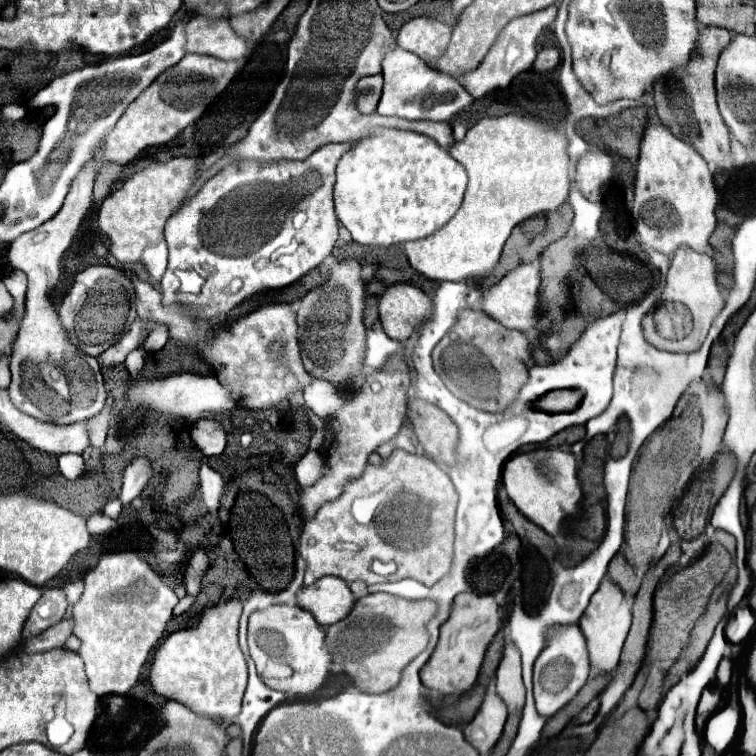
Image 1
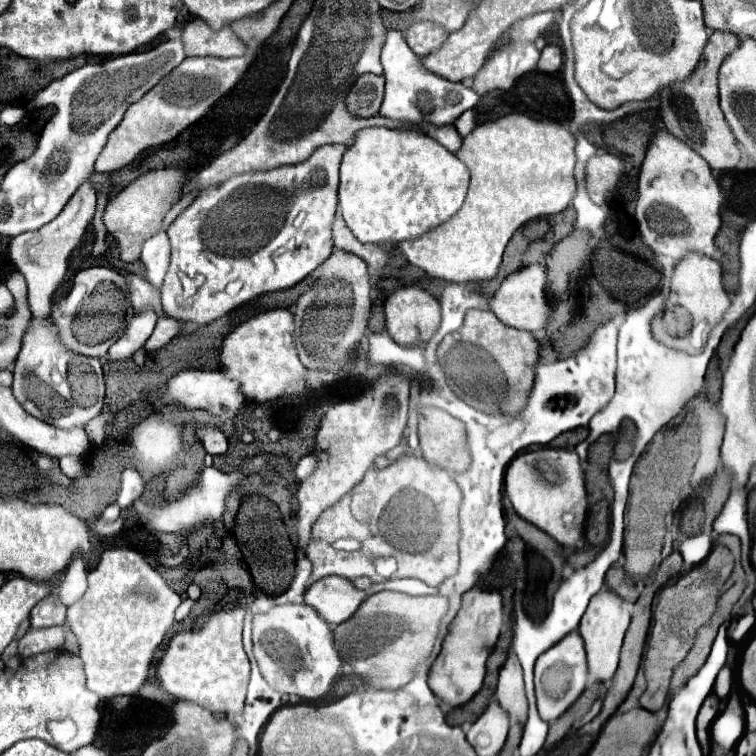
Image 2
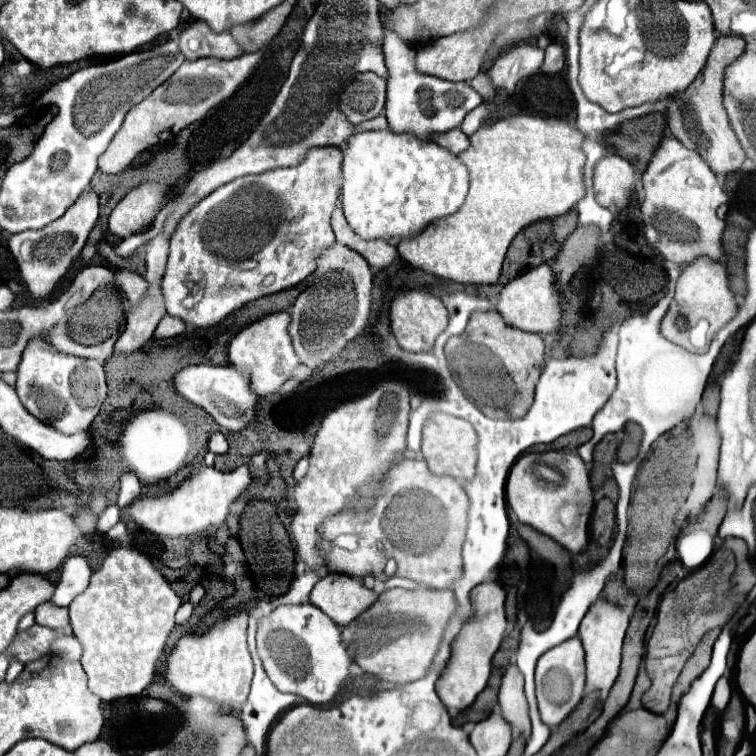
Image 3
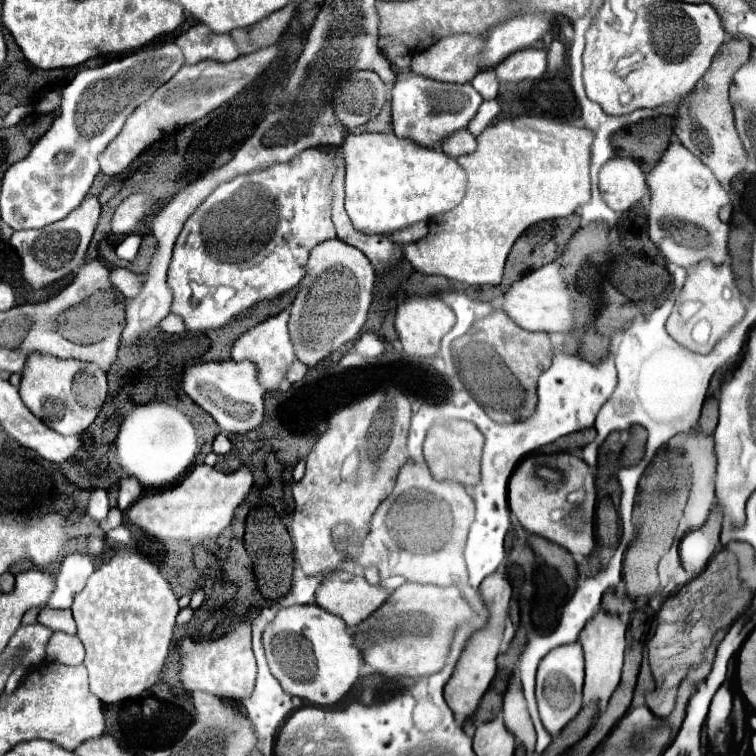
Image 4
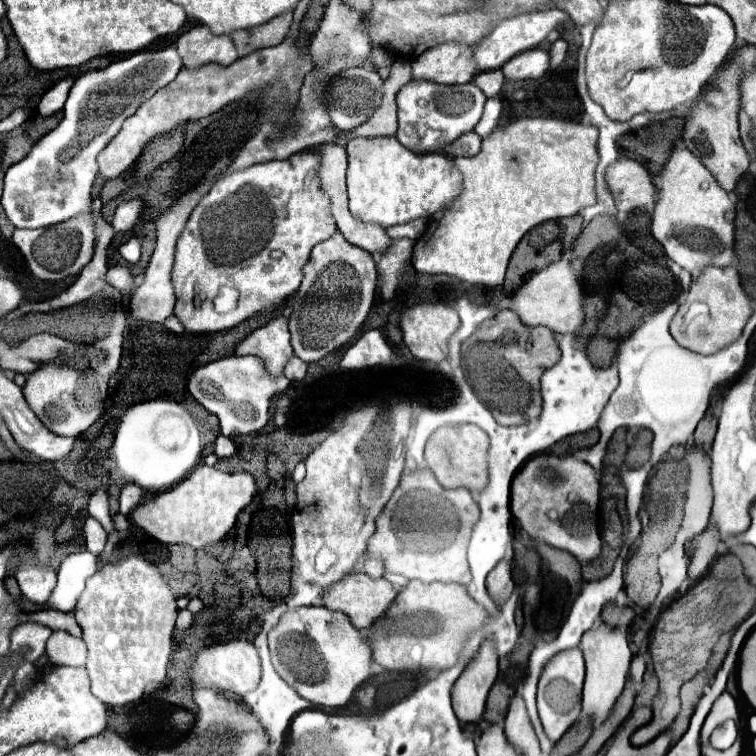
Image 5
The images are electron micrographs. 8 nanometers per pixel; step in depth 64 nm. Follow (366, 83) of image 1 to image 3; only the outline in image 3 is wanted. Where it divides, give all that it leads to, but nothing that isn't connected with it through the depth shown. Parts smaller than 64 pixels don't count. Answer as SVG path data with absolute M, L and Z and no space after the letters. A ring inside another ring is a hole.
M358 74L342 92L340 108L352 124L372 120L382 114L386 100L386 80L378 74Z

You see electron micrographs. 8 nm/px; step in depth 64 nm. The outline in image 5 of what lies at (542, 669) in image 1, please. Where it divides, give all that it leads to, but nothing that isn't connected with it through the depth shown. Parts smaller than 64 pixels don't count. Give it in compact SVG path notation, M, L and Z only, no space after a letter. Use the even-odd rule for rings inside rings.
M580 648L562 650L546 662L538 682L538 714L544 732L552 742L560 740L560 736L578 720L582 704L582 682L584 682L584 658Z

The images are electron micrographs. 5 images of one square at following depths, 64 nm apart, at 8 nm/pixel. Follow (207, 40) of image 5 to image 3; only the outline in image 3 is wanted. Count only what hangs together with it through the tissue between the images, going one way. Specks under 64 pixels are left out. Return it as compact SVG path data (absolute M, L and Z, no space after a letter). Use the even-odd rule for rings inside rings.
M202 20L192 22L180 34L180 48L188 60L206 58L206 56L230 60L244 54L244 50L240 50L240 44L234 40L234 36L228 30L212 32L208 24L204 24Z

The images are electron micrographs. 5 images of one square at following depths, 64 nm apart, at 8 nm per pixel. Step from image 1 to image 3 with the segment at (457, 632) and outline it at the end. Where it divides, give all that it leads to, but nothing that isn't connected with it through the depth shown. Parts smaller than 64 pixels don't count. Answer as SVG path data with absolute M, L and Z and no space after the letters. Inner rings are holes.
M496 582L478 584L470 592L472 616L462 624L460 634L450 644L450 658L436 682L436 694L440 696L442 704L454 716L476 700L476 696L484 690L484 686L490 678L490 660L496 654L496 650L504 638L504 630L506 630L504 600L506 600L506 594L500 588L500 584L496 584Z

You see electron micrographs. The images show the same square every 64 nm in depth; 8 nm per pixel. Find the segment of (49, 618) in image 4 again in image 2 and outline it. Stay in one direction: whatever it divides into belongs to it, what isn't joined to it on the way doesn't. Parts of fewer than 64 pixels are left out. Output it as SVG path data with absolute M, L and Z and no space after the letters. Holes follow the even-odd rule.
M50 594L32 608L30 628L48 628L48 626L64 624L64 618L66 618L66 606L60 602L58 594Z

